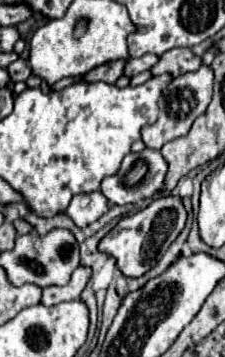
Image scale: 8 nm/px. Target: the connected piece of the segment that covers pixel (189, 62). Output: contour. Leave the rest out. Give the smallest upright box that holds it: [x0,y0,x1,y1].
[150,49,202,77]

